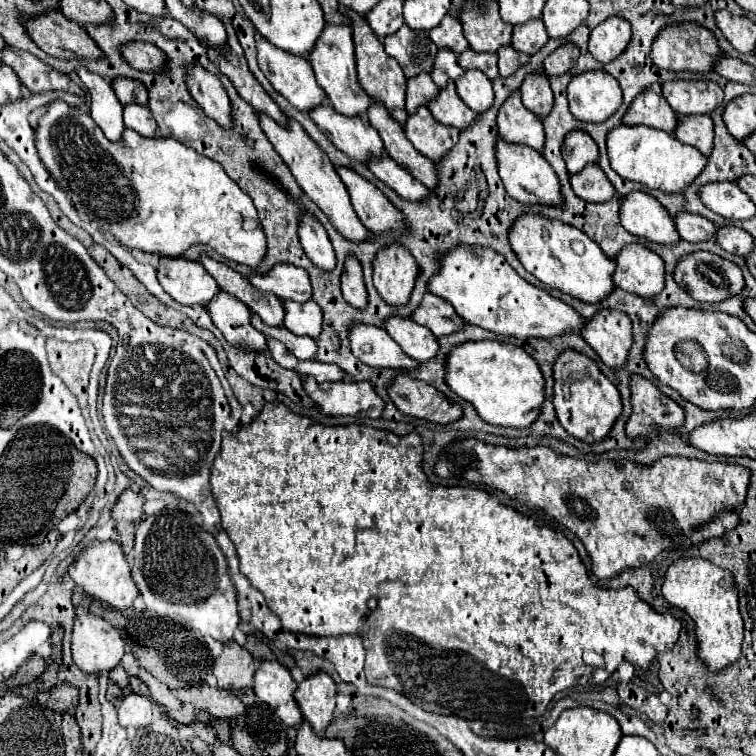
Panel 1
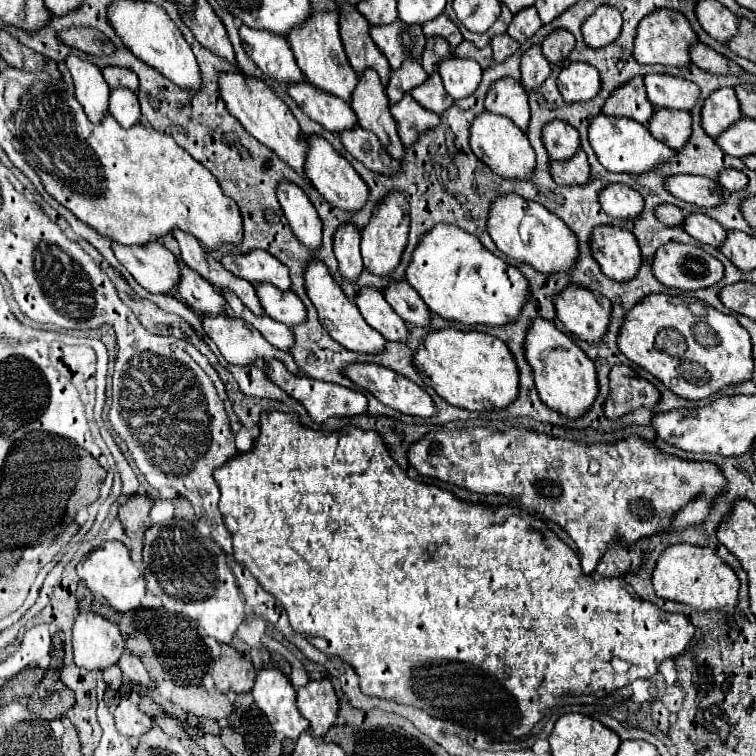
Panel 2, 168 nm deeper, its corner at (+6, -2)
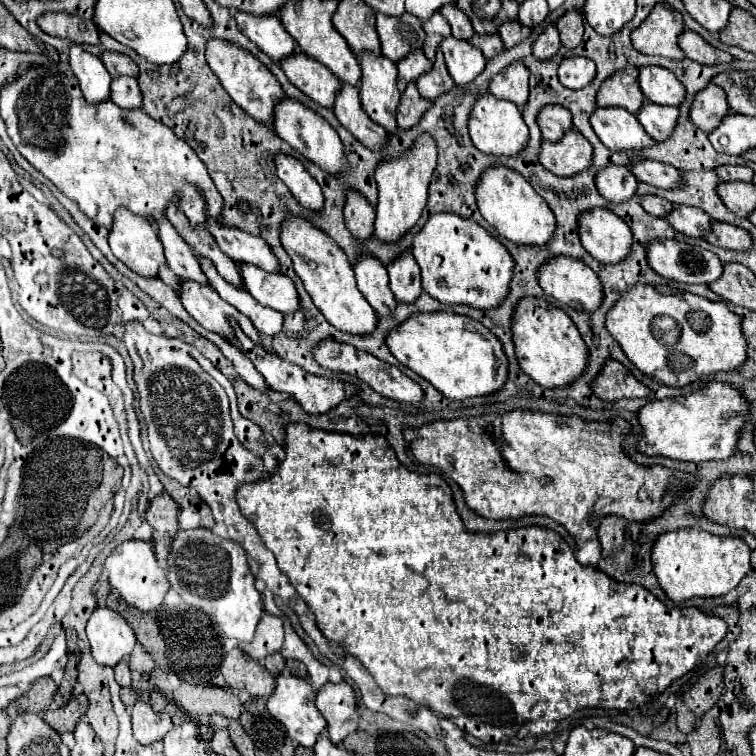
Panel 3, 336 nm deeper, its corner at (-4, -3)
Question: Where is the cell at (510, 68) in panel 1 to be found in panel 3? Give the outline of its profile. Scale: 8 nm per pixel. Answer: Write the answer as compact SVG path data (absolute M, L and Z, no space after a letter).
M508 21L508 23L502 23L500 29L498 29L498 35L502 37L502 43L506 49L512 49L514 45L518 45L520 41L524 41L528 35L530 35L530 29L520 25L518 21Z

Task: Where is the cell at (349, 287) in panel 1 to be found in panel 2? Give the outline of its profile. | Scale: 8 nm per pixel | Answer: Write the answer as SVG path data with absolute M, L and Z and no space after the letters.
M340 224L334 232L334 254L340 264L342 278L356 280L362 272L362 256L360 256L360 230L354 224Z

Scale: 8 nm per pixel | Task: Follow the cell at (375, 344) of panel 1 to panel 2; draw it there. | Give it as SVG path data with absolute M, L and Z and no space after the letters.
M310 258L310 262L306 264L306 272L304 272L304 286L306 286L306 294L312 300L320 324L326 328L326 332L340 342L342 346L346 346L348 350L354 352L368 352L368 354L378 354L378 350L382 350L382 344L386 342L384 336L380 332L376 332L370 324L366 324L366 320L362 318L360 310L356 308L354 302L350 302L346 298L346 294L342 292L340 284L334 280L334 276L328 272L326 264L320 258Z

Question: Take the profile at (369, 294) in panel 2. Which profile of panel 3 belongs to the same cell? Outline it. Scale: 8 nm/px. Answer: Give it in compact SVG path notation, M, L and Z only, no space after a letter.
M362 257L354 265L358 289L364 295L364 299L374 307L374 311L380 317L388 317L396 309L396 299L388 285L388 271L380 261L374 257Z

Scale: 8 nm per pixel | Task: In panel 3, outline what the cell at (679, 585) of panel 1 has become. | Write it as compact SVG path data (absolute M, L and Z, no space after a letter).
M680 529L658 537L652 549L652 563L658 583L668 599L684 603L692 597L722 597L736 589L738 583L748 575L750 549L742 539L718 537L698 529Z

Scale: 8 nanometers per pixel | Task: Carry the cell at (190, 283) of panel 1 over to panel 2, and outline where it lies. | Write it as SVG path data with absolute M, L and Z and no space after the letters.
M112 242L112 252L148 292L168 294L172 288L176 288L180 278L176 256L160 242L148 242L144 246L124 246Z

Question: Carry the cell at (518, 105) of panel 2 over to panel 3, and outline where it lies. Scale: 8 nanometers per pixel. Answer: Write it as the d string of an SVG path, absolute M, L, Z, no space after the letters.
M516 61L490 81L490 93L498 99L508 99L518 107L524 107L524 103L528 103L528 93L530 93L528 75L530 73L524 67L524 63Z

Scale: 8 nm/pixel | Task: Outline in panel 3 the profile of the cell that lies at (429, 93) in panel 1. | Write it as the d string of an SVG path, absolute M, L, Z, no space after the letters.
M412 51L406 59L398 63L398 89L404 91L404 87L412 81L416 81L420 75L428 73L432 69L432 63L426 59L422 51Z

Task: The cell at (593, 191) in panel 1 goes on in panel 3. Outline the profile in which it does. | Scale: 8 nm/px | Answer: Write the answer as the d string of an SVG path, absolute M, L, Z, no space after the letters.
M566 131L556 143L542 141L540 163L560 177L578 175L592 165L592 145L578 131Z

